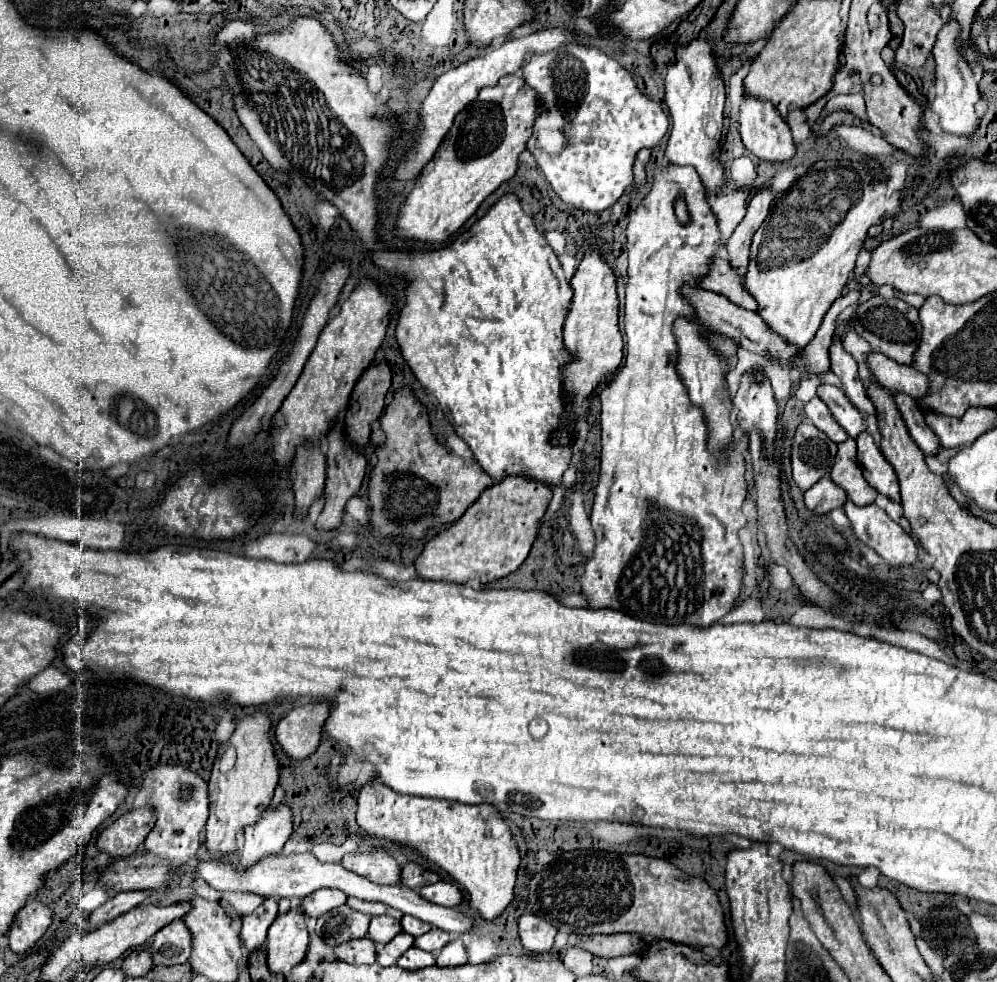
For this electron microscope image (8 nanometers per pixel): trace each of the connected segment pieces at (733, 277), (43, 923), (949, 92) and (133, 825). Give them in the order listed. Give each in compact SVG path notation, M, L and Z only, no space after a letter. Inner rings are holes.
M718 256L712 258L708 272L702 276L702 280L698 280L698 284L704 290L712 290L712 292L728 296L734 304L738 304L746 310L754 310L754 300L750 300L750 296L746 296L746 290L742 288L742 278L738 276L738 272L734 268L728 266L726 260L722 260Z
M28 900L26 906L18 910L10 930L6 932L8 946L14 952L26 952L38 938L46 932L52 922L52 910L38 900Z
M944 24L934 44L932 54L936 60L936 100L930 104L930 110L938 114L940 128L944 128L946 134L972 138L980 126L980 116L976 114L976 102L980 100L980 94L970 66L958 54L956 36L958 36L958 24Z
M136 808L114 820L108 828L98 834L98 850L110 858L126 858L136 852L138 844L146 838L154 824L150 808Z

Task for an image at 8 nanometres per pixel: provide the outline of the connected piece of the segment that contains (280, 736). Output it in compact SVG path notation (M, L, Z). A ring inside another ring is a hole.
M306 704L294 708L278 722L274 736L290 760L302 760L318 748L328 710L328 704Z

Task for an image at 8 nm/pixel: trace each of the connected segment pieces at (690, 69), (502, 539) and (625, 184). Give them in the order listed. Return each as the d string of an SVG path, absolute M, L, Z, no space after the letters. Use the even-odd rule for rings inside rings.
M704 38L676 50L676 62L668 64L666 74L666 106L672 116L672 132L666 148L666 164L692 166L700 174L706 194L718 194L726 184L726 164L720 158L720 132L724 110L724 82L714 78L718 72L712 48Z
M506 476L502 482L486 488L482 496L464 512L464 516L450 530L438 534L434 540L426 544L424 552L414 562L416 572L426 580L448 580L458 584L466 584L476 576L480 576L482 584L486 584L512 574L526 560L550 500L552 500L552 486L540 480L530 480L528 476Z
M568 44L566 48L558 48L546 56L534 56L534 60L522 66L522 74L526 84L542 96L548 108L548 112L536 120L526 148L534 154L552 190L564 204L584 212L596 214L614 206L622 192L632 186L632 164L636 152L642 148L654 148L668 130L668 118L660 104L638 90L626 68L592 46Z

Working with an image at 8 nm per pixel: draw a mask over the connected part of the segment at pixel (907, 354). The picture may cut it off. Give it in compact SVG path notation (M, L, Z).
M878 294L862 304L862 316L848 320L848 326L858 336L868 340L874 350L880 350L882 354L896 360L898 364L910 364L914 348L918 348L918 332L922 330L918 324L916 308L902 302L900 298L882 298Z

